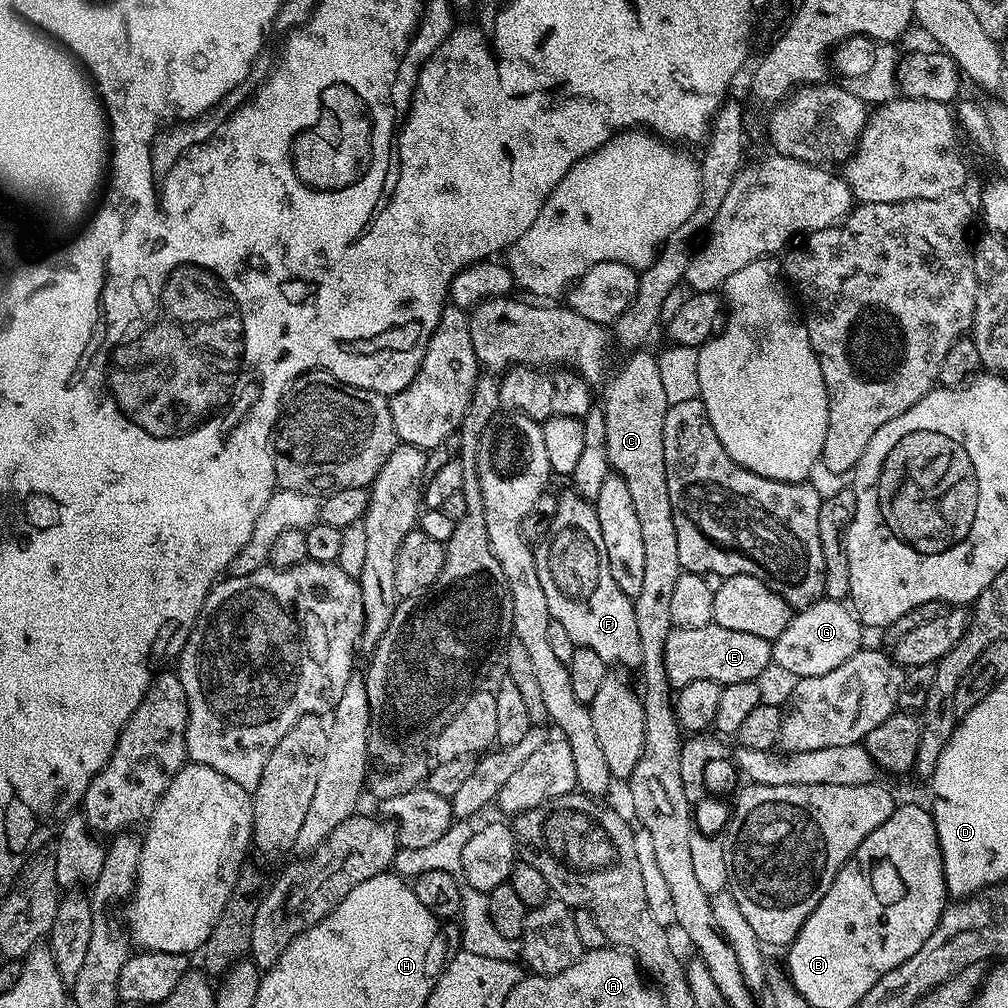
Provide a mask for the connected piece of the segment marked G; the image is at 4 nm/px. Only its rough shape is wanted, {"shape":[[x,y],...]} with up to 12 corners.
{"shape":[[821,598],[772,640],[792,678],[830,674],[862,647],[847,603]]}

